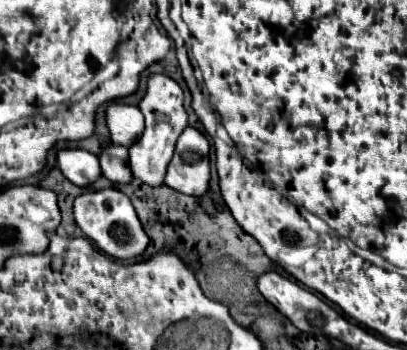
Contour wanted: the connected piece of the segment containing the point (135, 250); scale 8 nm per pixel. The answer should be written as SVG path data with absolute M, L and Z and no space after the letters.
M117 189L87 191L87 193L79 195L73 203L73 213L75 213L75 221L81 227L81 231L85 233L85 237L91 239L101 251L105 251L107 255L111 255L115 259L121 259L121 261L135 259L151 243L151 239L147 237L147 233L141 227L141 221L129 201L129 197Z

